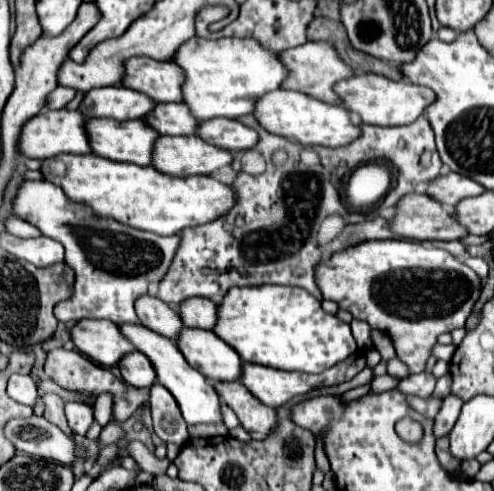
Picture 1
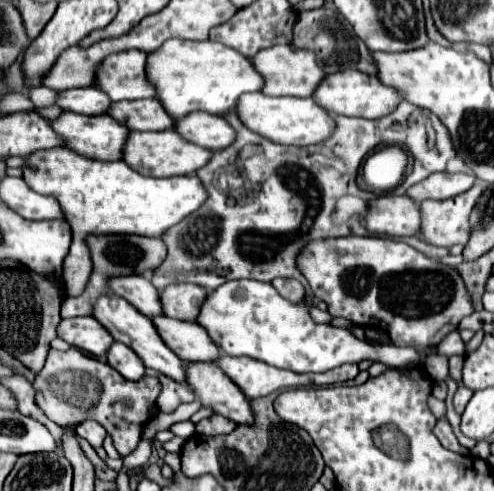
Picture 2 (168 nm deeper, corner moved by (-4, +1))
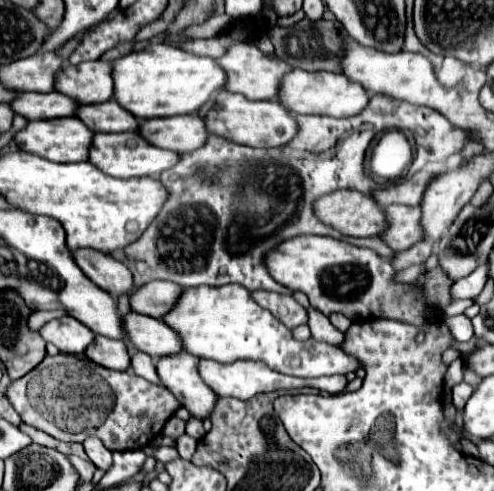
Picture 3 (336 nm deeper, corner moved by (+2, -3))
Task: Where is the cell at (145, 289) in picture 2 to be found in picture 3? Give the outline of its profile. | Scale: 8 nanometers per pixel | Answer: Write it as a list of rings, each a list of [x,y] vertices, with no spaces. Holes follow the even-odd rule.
[[[78,248],[72,252],[72,256],[74,262],[80,266],[80,270],[108,294],[118,296],[118,294],[130,294],[134,290],[130,270],[120,260],[112,258],[112,254]]]

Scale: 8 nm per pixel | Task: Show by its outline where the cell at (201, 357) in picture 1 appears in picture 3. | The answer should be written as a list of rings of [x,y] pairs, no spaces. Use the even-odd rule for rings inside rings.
[[[128,312],[122,316],[122,328],[128,338],[130,350],[140,350],[152,358],[162,358],[168,354],[182,352],[180,338],[162,320],[142,316],[138,312]]]

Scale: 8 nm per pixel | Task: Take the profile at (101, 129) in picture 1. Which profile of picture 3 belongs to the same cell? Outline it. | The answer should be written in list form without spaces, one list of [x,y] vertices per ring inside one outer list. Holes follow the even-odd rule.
[[[52,118],[50,122],[46,122],[46,120],[28,122],[20,132],[14,134],[14,142],[16,142],[16,146],[20,150],[42,156],[42,158],[46,158],[50,162],[84,162],[84,160],[88,160],[88,148],[90,148],[92,136],[94,136],[94,132],[88,130],[82,122],[78,122],[78,118]]]

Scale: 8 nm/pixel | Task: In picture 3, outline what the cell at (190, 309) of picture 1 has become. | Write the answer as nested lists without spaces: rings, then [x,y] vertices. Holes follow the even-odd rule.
[[[166,280],[148,282],[128,296],[130,308],[144,316],[162,318],[174,306],[180,290],[182,288],[174,286],[174,282],[166,282]]]

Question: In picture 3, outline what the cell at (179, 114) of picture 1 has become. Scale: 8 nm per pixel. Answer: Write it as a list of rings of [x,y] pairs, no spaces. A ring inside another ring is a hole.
[[[106,100],[102,104],[82,104],[76,108],[74,116],[92,132],[128,132],[138,128],[138,120],[114,100]]]

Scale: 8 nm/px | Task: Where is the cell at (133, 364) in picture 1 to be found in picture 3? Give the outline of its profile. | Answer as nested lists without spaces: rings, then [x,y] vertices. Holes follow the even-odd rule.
[[[96,336],[94,342],[84,350],[84,354],[110,370],[128,370],[130,368],[130,354],[124,340],[114,340],[106,336]]]

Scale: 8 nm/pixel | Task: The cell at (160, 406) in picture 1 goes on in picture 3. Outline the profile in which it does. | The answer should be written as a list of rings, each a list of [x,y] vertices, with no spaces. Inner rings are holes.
[[[136,352],[132,354],[132,360],[130,360],[130,368],[134,374],[146,378],[148,382],[156,382],[158,384],[158,374],[156,374],[156,366],[152,362],[152,358],[148,354],[142,354],[142,352]]]

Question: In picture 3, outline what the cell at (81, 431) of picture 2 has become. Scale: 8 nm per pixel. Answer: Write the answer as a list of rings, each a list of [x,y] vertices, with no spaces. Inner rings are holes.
[[[88,438],[84,442],[84,450],[88,454],[88,458],[96,464],[96,468],[100,468],[102,472],[106,472],[112,466],[112,452],[102,446],[102,442],[98,442],[98,438]]]

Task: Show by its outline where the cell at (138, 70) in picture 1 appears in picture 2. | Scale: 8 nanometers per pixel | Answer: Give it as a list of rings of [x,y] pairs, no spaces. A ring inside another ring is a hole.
[[[140,50],[110,54],[96,72],[96,86],[114,102],[156,98],[156,86],[146,76],[146,54]]]

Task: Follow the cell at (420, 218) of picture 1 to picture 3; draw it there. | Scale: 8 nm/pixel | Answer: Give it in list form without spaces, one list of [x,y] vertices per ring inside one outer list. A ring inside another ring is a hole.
[[[334,190],[314,200],[314,214],[344,236],[378,236],[386,226],[384,210],[358,190]]]

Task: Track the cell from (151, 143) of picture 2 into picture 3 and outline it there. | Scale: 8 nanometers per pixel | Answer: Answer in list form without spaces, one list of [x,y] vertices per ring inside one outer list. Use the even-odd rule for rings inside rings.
[[[122,132],[122,134],[94,134],[90,150],[88,150],[88,162],[92,162],[100,172],[106,172],[114,178],[134,178],[134,176],[152,176],[158,178],[162,170],[168,170],[178,162],[178,154],[170,150],[162,150],[156,146],[150,146],[144,138],[140,138],[138,132]]]

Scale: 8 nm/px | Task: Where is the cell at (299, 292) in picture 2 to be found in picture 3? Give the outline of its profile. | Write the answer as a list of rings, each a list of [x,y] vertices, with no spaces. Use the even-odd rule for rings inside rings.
[[[254,290],[252,300],[270,310],[276,320],[280,320],[288,330],[294,330],[300,324],[306,324],[308,316],[306,310],[292,298],[292,294],[278,294],[278,292],[268,292],[268,290]]]

